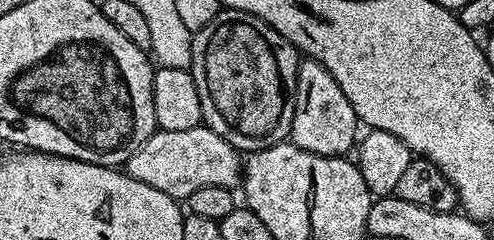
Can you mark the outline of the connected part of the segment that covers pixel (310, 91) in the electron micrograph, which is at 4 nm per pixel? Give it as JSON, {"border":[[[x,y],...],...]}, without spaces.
{"border":[[[303,59],[298,65],[290,140],[295,146],[313,154],[339,157],[347,155],[355,147],[359,134],[360,123],[355,109],[341,91],[340,84],[336,84],[332,74],[320,62]]]}

